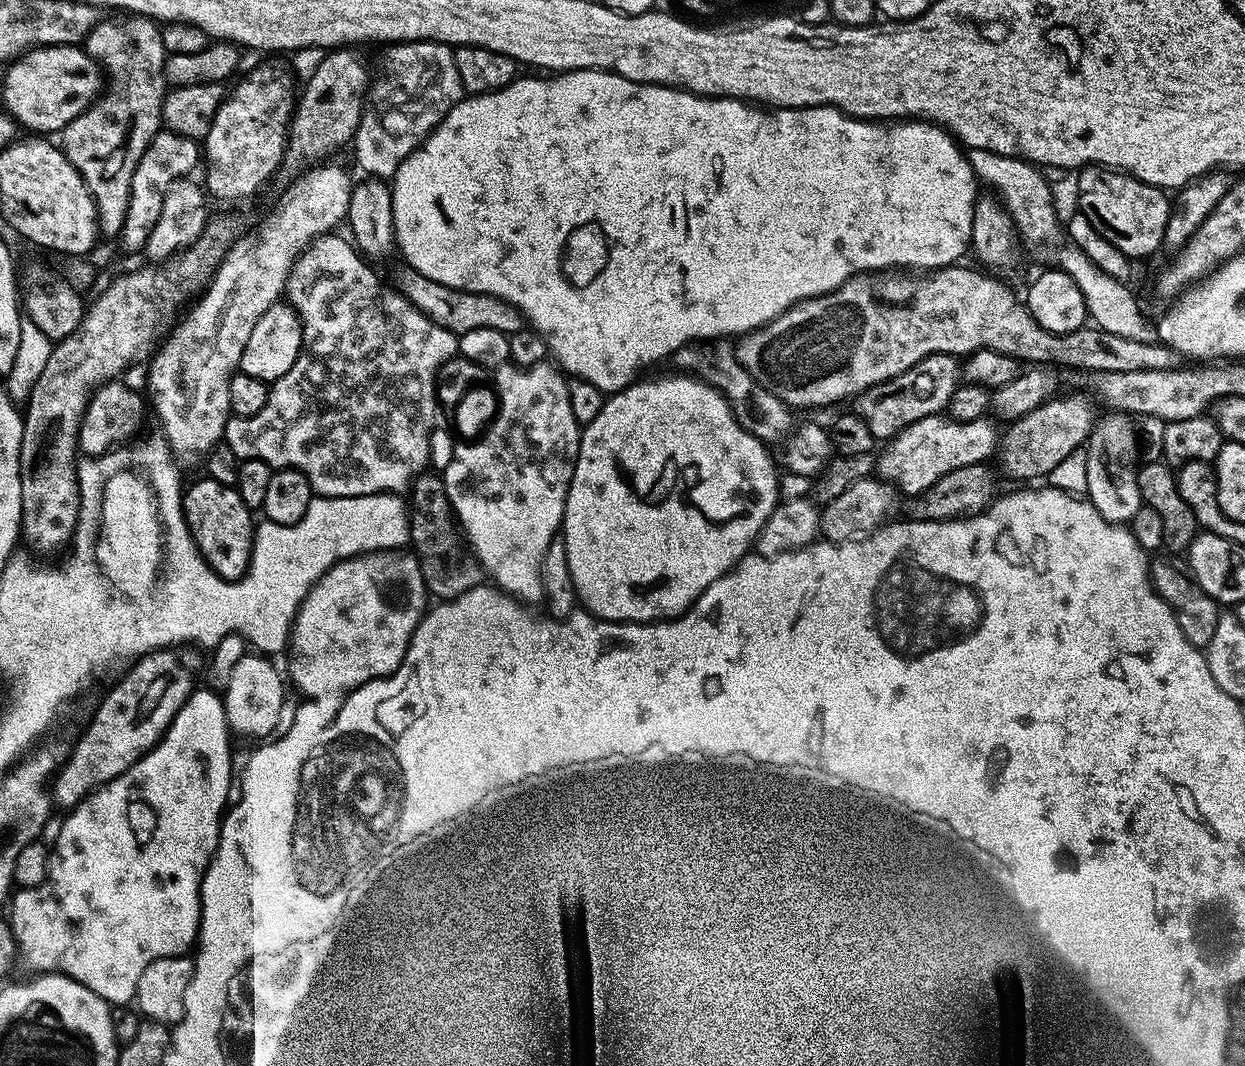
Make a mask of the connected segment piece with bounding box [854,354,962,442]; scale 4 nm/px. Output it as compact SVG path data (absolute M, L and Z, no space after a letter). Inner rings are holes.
M946 354L927 356L922 358L922 362L898 374L893 380L883 380L882 383L866 389L855 397L855 415L860 416L862 422L866 422L873 441L887 442L906 426L927 416L943 413L961 383L961 374L962 368L957 357Z

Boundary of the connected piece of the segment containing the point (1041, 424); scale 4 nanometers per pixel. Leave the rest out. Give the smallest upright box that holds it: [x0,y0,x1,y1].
[998,395,1094,482]

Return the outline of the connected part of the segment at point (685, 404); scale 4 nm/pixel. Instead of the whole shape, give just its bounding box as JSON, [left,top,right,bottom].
[562,374,778,624]

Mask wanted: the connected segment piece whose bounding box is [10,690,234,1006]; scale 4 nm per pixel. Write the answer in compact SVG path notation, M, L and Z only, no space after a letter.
M193 691L192 695L180 705L178 714L173 718L172 725L164 732L164 737L152 747L134 766L130 766L118 778L109 784L103 784L88 793L60 824L60 833L56 836L56 845L50 848L48 876L36 888L19 889L11 897L10 923L16 939L16 950L19 959L32 974L59 974L76 980L82 986L94 990L109 1006L128 1006L133 1003L138 986L138 978L142 978L142 970L150 966L158 958L167 956L183 956L197 943L200 930L200 882L202 873L216 853L220 841L220 825L229 803L228 791L234 788L234 769L232 757L234 749L228 745L230 729L224 714L224 701L215 691Z

